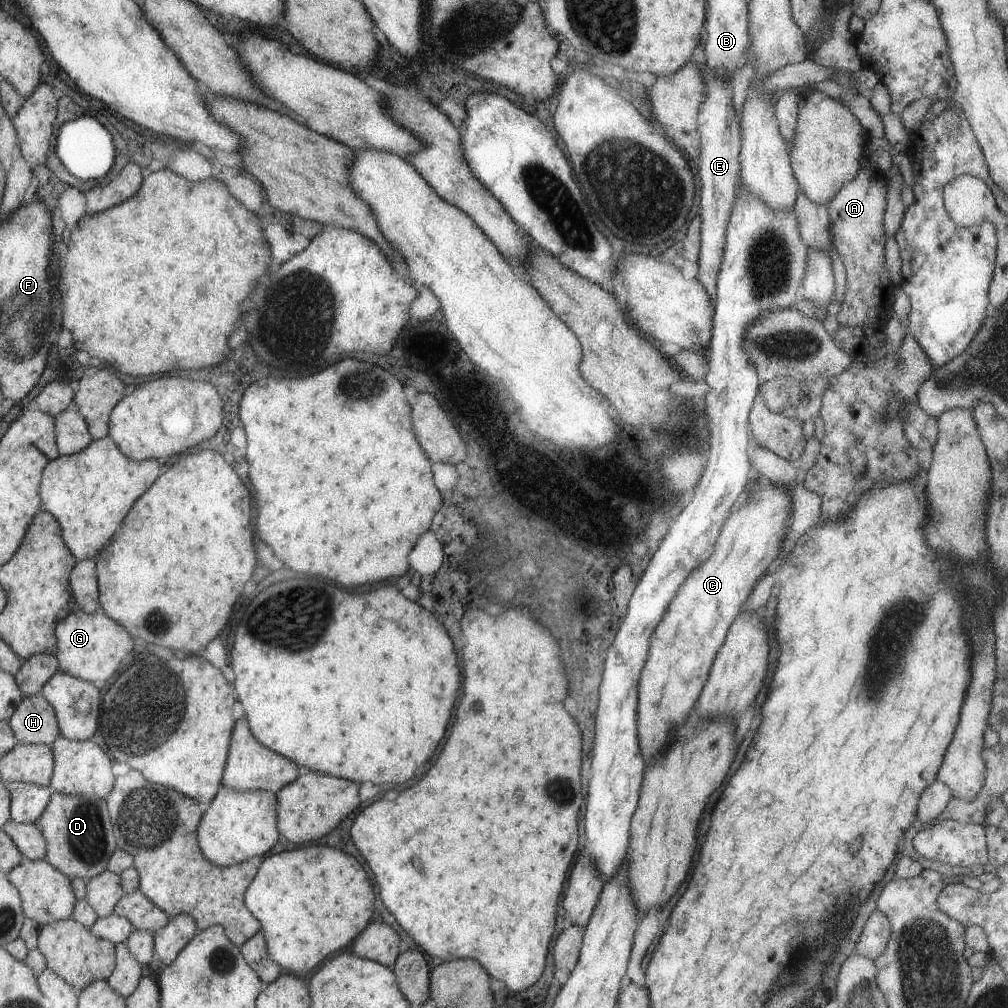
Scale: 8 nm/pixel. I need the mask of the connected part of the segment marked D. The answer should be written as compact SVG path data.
M58 735L52 742L51 749L53 766L48 786L52 793L47 806L34 822L37 830L43 835L46 844L46 853L43 859L69 880L80 878L87 882L90 878L106 870L109 857L116 849L116 840L112 833L112 824L107 814L104 799L111 792L114 785L110 756L90 739L72 741L61 735Z

